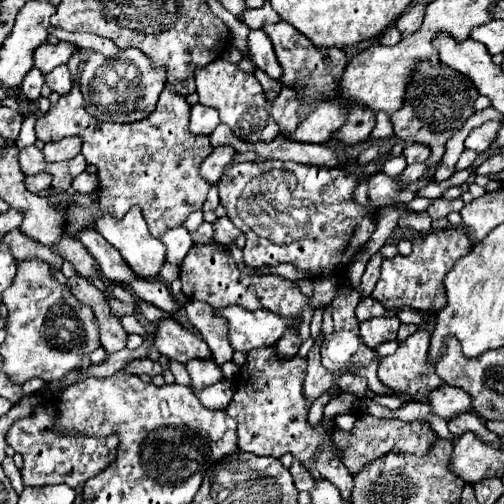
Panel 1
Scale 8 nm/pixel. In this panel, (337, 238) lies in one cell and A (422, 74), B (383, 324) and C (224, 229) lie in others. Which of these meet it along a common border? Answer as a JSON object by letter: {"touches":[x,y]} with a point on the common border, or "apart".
{"A":{"touches":[451,136]},"B":"apart","C":{"touches":[234,223]}}

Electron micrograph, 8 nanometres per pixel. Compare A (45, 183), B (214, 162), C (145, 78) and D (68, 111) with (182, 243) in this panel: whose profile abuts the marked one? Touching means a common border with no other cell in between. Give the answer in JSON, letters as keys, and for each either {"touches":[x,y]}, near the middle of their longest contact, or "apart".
{"A":"apart","B":"apart","C":"apart","D":{"touches":[170,229]}}

